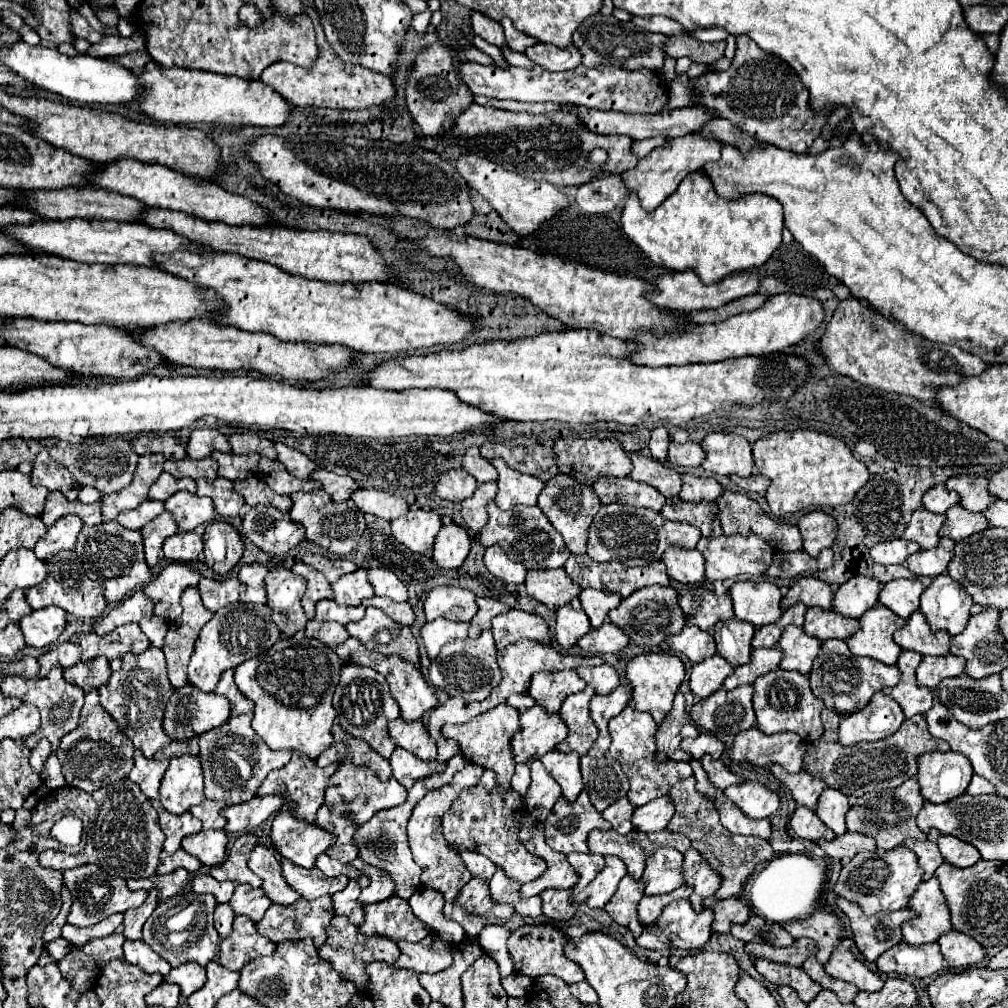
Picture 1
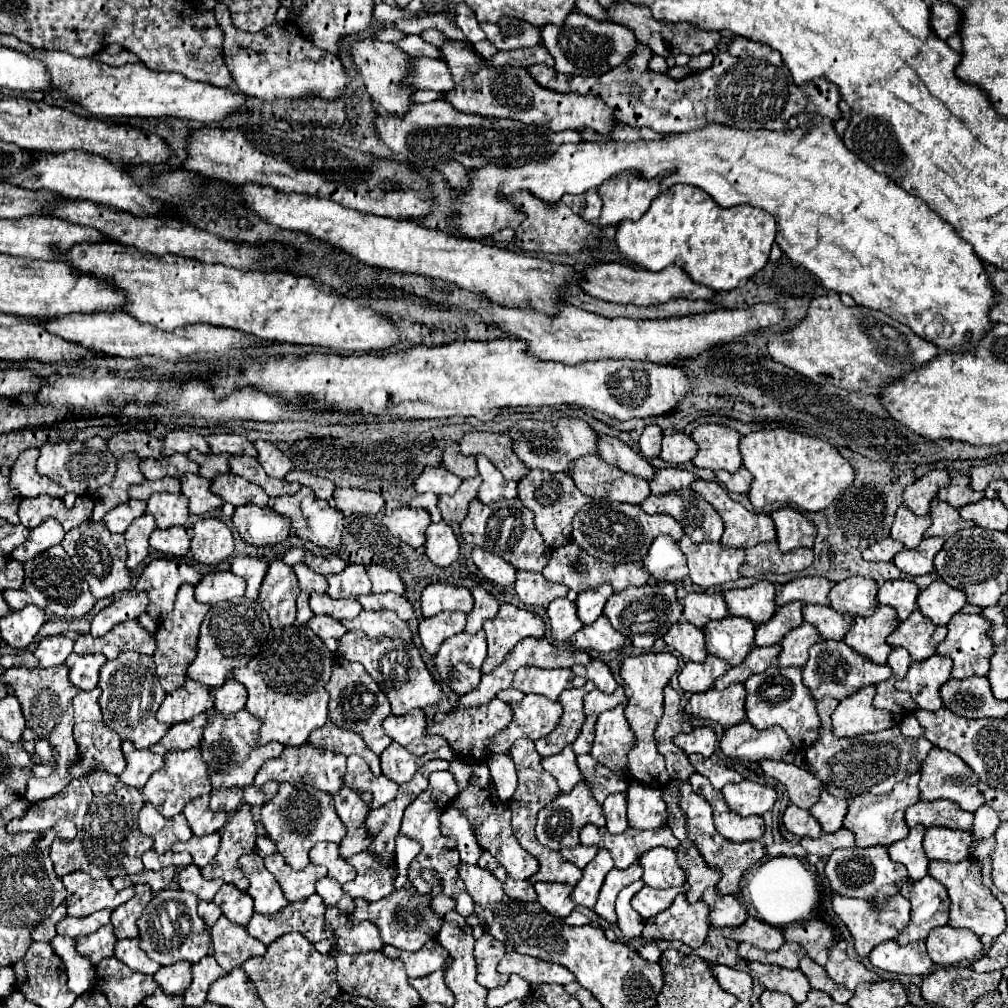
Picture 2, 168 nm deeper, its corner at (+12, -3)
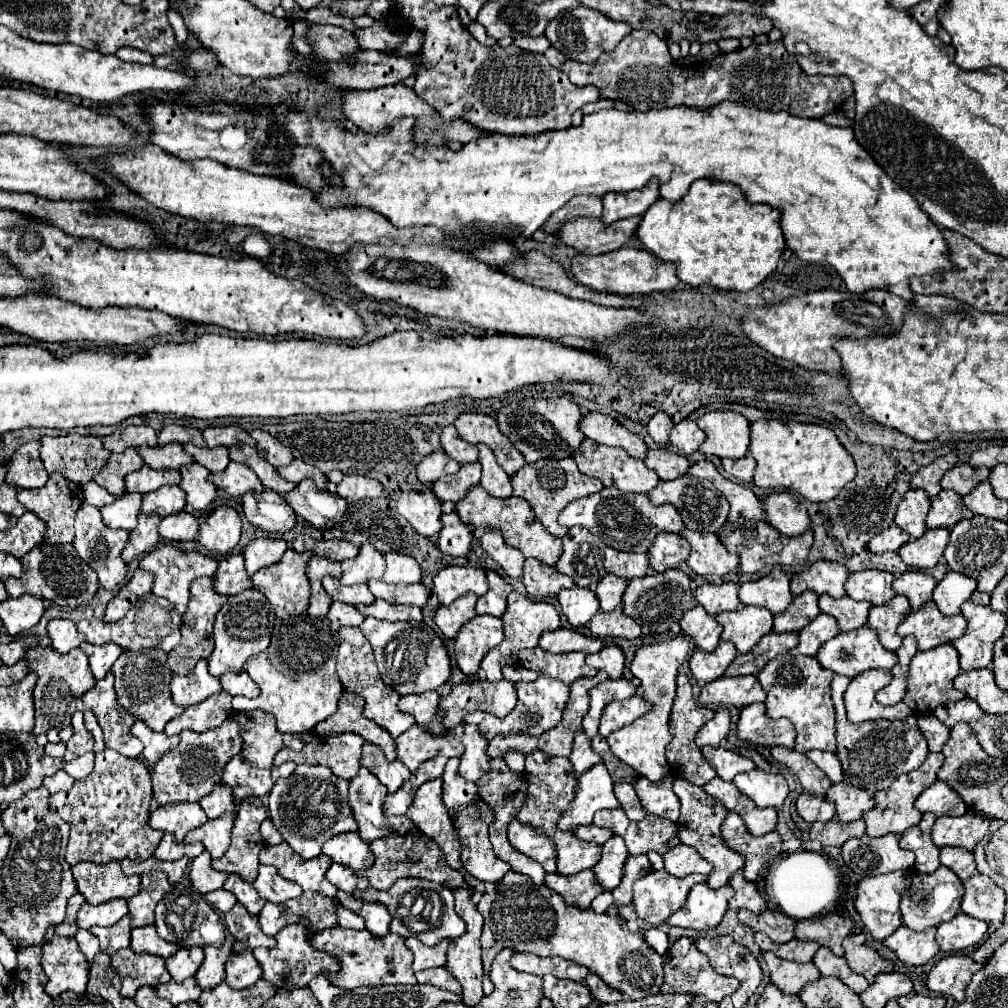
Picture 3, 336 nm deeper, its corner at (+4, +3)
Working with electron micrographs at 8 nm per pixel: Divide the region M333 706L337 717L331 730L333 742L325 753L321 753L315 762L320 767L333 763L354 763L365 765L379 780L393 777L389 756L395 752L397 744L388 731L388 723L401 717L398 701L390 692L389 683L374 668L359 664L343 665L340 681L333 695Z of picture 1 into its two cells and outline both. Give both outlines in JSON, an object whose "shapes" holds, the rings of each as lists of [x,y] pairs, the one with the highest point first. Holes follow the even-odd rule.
{"shapes":[[[[359,664],[343,665],[340,681],[333,695],[333,706],[337,717],[335,723],[355,738],[364,740],[378,755],[389,759],[397,744],[388,731],[388,723],[401,717],[398,701],[390,692],[389,683],[374,668]]],[[[334,723],[331,732],[332,745],[315,759],[320,767],[333,763],[354,763],[365,765],[374,771],[379,780],[390,780],[393,777],[389,759],[378,755],[378,752],[374,751],[364,740],[351,736],[337,723]]]]}

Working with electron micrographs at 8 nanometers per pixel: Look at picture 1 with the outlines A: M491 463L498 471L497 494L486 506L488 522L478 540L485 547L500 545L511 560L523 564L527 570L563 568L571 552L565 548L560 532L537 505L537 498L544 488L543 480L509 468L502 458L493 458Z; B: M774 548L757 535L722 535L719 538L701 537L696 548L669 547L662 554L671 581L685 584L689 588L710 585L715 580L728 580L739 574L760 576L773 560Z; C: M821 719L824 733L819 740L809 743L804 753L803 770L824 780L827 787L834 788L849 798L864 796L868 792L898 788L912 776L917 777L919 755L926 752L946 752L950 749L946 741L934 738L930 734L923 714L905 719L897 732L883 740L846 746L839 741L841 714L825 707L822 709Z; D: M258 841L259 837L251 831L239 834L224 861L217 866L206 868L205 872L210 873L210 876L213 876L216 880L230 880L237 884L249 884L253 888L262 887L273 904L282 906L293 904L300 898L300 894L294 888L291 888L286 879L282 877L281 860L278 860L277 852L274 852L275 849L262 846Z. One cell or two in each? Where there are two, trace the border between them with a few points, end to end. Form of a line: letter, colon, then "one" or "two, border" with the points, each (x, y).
A: two, border (493, 502), (502, 509), (508, 509), (521, 503), (536, 505)
B: two, border (695, 549), (700, 552), (704, 559), (704, 580), (706, 583)
C: one
D: two, border (258, 842), (249, 852), (247, 865), (260, 878), (262, 886)

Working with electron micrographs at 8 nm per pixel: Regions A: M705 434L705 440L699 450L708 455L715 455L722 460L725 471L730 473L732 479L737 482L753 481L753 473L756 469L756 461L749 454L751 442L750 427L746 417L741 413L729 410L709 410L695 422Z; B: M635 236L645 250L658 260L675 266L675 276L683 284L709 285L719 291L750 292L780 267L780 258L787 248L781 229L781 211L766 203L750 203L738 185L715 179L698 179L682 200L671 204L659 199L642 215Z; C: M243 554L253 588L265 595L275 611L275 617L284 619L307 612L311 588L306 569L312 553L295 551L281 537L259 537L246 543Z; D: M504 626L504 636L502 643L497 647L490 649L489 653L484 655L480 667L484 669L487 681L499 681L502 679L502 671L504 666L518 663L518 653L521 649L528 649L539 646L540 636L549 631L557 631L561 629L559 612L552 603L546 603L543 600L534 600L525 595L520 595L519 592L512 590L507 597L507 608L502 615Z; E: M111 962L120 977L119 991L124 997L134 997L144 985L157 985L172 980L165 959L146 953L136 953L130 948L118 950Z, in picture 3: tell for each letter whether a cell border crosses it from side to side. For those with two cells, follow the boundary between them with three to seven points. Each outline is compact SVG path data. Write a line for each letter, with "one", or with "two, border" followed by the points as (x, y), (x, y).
A: two, border (748, 454), (739, 458), (725, 457), (721, 459)
B: one
C: two, border (290, 547), (276, 562), (262, 566), (251, 576)
D: one
E: one

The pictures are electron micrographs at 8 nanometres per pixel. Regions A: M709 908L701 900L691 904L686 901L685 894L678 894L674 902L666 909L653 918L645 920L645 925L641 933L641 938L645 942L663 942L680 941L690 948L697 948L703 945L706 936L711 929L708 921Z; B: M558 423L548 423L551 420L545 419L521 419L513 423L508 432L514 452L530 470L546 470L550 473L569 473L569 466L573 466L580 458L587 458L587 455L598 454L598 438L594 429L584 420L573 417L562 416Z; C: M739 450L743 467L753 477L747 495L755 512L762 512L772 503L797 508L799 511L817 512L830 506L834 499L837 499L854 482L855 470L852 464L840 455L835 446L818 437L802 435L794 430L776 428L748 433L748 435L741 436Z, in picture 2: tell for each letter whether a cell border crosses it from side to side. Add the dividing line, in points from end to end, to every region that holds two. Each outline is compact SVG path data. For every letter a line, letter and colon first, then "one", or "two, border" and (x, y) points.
A: one
B: one
C: one

